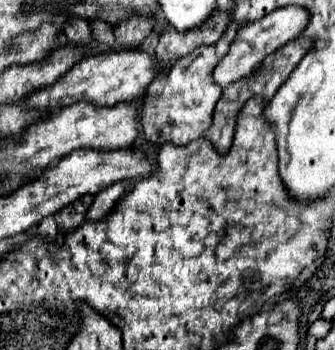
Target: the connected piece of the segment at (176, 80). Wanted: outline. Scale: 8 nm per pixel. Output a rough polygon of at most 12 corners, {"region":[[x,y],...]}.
{"region":[[238,28],[196,48],[148,86],[146,140],[186,146],[212,124],[214,66]]}

